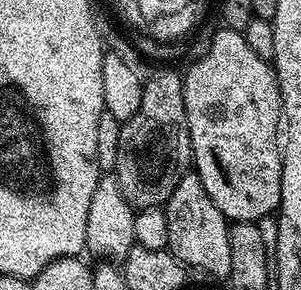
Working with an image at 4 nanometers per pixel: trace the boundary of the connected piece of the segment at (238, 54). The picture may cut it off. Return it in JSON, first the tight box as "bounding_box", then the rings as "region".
{"bounding_box":[182,28,282,223],"region":[[[220,28],[208,51],[188,71],[184,70],[182,77],[194,172],[202,180],[210,200],[214,200],[225,218],[232,222],[259,223],[260,219],[275,215],[282,192],[282,167],[277,166],[272,146],[276,119],[275,69],[250,49],[241,31]]]}

